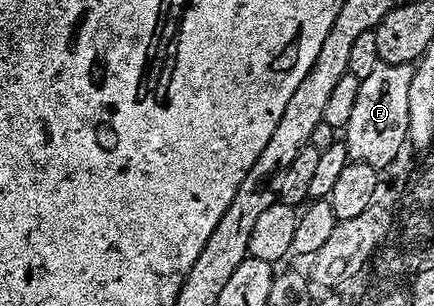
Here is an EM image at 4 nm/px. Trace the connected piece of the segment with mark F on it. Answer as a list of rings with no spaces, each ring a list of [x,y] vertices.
[[[383,62],[362,80],[344,131],[346,153],[353,161],[381,168],[391,163],[400,146],[408,142],[408,84],[412,84],[413,75],[411,64]]]

